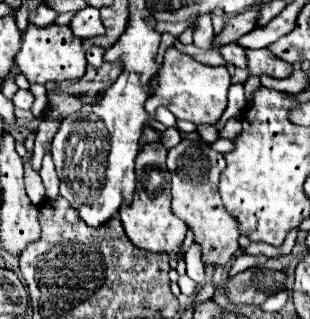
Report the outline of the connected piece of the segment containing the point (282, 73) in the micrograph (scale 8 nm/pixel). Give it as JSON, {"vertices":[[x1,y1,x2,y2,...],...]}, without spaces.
{"vertices":[[247,49,247,59,249,59,249,75,269,75,275,79,285,79,291,77,293,67,287,65,285,61,279,61,277,57,271,57,271,53,267,53,267,49,257,49,251,51]]}

